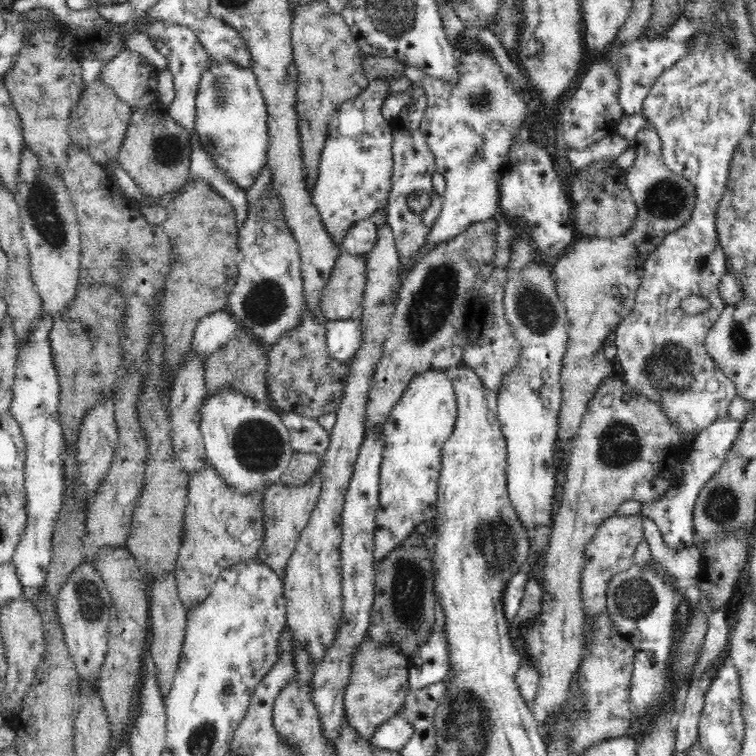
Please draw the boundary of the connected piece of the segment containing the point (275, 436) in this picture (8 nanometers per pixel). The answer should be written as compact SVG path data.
M224 387L215 393L207 393L199 415L208 462L229 486L241 494L250 494L280 483L294 450L289 430L274 408L242 395L234 388Z

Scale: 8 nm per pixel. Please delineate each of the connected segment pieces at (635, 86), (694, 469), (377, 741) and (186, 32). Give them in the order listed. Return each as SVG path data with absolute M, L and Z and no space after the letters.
M642 36L624 43L624 46L616 50L608 49L604 58L612 59L616 63L617 74L619 74L619 103L627 115L641 114L644 99L648 96L650 89L656 84L657 78L668 68L677 64L680 60L687 58L695 50L692 39L683 42L668 42L668 38Z
M729 418L718 419L714 424L704 428L694 439L689 448L686 460L679 462L676 473L678 473L678 486L672 486L664 496L650 503L642 503L641 515L649 516L658 525L663 535L663 540L672 549L696 547L694 541L694 520L693 513L696 500L700 496L704 483L712 480L714 474L722 468L726 462L727 450L734 444L741 429L741 423Z
M400 714L388 718L372 736L371 746L391 751L400 751L412 738L414 725Z
M146 22L143 32L148 36L156 51L160 52L169 63L169 72L172 73L174 88L176 89L174 100L168 106L168 114L180 124L189 136L196 132L196 92L200 78L212 62L206 53L198 36L190 29L178 24L167 24L166 22Z

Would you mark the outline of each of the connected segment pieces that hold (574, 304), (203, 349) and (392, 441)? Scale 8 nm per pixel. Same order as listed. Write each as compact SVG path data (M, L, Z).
M646 126L638 132L635 138L636 160L630 170L623 176L631 190L634 202L637 206L637 217L632 228L625 234L612 237L611 239L598 239L583 237L577 241L572 248L568 248L554 264L553 274L557 295L565 306L567 314L568 342L561 370L560 384L562 385L562 402L558 418L558 436L556 438L557 448L570 453L571 440L580 430L581 420L588 410L593 392L604 379L613 376L614 368L604 354L604 340L608 334L615 332L618 324L634 310L637 288L641 285L643 267L648 256L664 242L670 232L676 228L682 228L691 219L694 204L696 202L696 191L694 183L672 172L664 162L662 156L662 143L659 135Z
M228 309L207 314L194 330L191 348L202 361L215 350L222 348L239 328L238 322Z
M428 369L412 377L383 424L384 452L379 477L375 562L402 545L417 527L436 517L443 446L454 432L458 416L455 396L455 389L446 371Z

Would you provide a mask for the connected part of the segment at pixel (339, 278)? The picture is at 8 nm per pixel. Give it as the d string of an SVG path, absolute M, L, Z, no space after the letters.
M341 253L320 296L324 318L360 319L366 283L366 256Z

